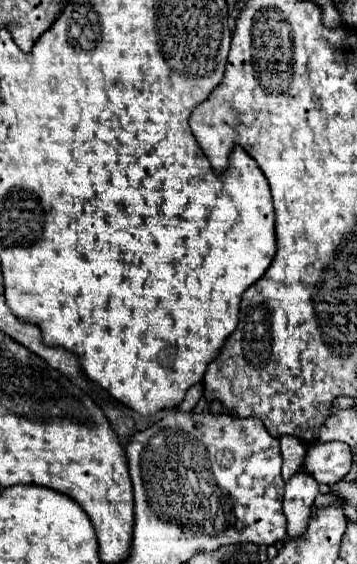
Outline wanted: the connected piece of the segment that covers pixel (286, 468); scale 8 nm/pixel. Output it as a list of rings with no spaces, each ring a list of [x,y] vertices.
[[[284,435],[280,439],[280,447],[282,447],[282,457],[284,457],[284,465],[282,465],[282,479],[288,481],[302,465],[302,459],[306,455],[306,445],[290,435]]]

